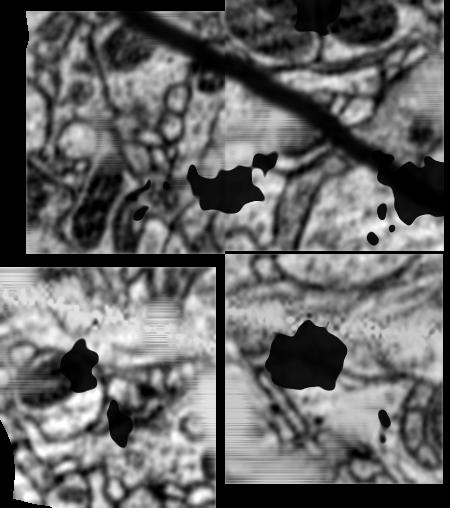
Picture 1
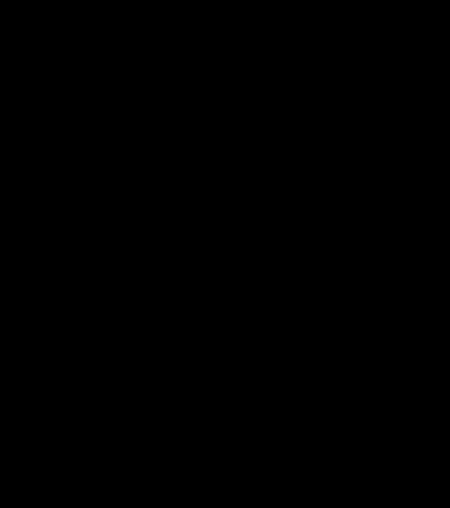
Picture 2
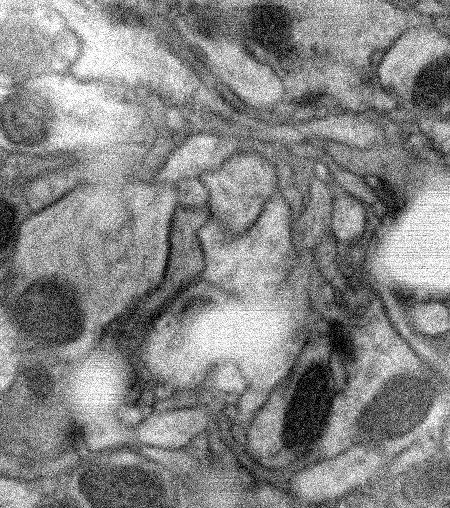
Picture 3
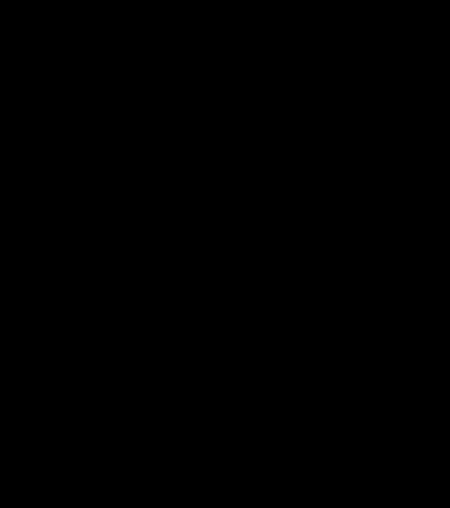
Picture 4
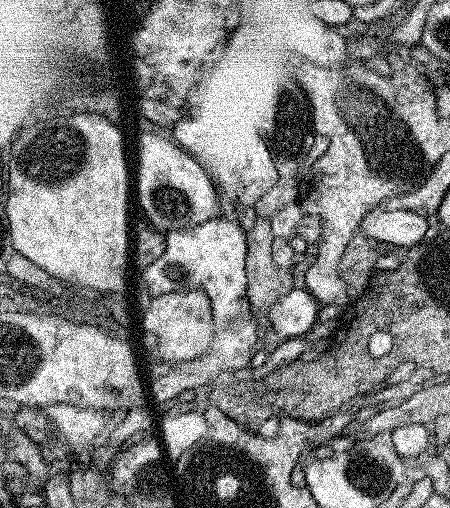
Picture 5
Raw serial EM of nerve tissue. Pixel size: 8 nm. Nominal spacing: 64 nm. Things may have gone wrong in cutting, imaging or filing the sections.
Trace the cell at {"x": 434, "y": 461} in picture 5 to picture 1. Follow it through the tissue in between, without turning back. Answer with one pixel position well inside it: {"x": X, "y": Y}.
{"x": 0, "y": 377}

